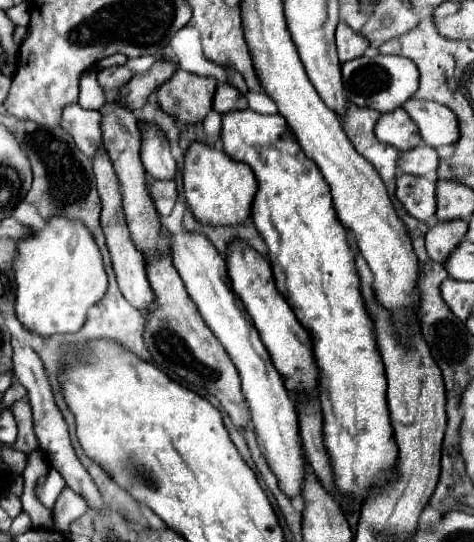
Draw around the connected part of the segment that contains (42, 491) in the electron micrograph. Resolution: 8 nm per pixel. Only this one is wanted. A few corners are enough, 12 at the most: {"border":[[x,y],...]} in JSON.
{"border":[[51,469],[45,483],[35,489],[51,509],[63,489],[63,477]]}

